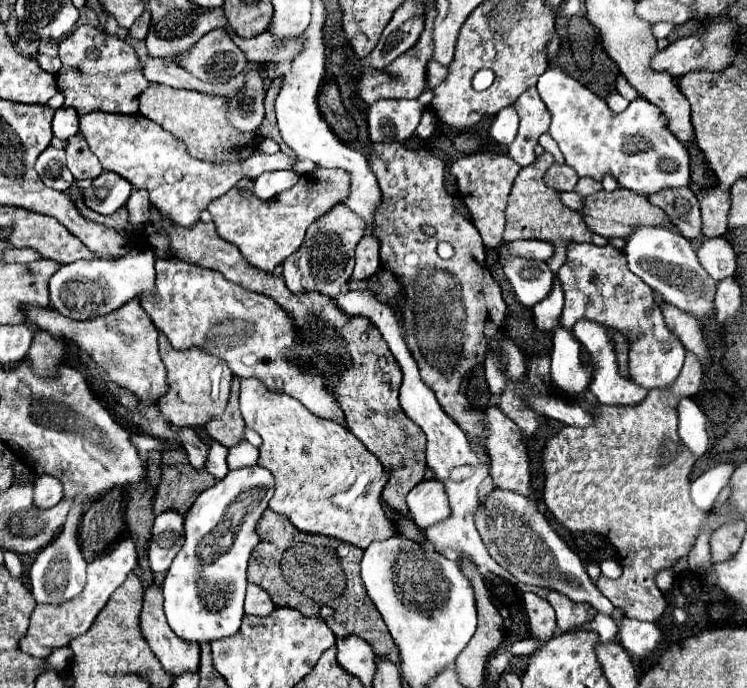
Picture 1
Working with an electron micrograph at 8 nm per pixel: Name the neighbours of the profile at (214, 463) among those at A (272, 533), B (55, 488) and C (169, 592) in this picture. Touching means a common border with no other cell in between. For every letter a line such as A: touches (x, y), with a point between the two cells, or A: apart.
A: apart
B: apart
C: touches (225, 475)

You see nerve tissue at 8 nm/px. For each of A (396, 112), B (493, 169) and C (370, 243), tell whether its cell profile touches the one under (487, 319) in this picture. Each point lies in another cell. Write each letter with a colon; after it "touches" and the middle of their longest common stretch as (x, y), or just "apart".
A: touches (388, 141)
B: touches (478, 231)
C: touches (380, 246)

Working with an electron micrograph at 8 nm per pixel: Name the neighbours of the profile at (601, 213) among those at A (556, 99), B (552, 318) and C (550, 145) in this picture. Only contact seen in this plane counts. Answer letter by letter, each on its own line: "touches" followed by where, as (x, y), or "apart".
A: touches (633, 191)
B: apart
C: apart

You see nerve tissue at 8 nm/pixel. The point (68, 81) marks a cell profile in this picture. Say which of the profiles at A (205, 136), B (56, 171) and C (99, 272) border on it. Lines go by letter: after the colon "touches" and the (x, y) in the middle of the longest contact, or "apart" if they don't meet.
A: touches (139, 97)
B: apart
C: apart

